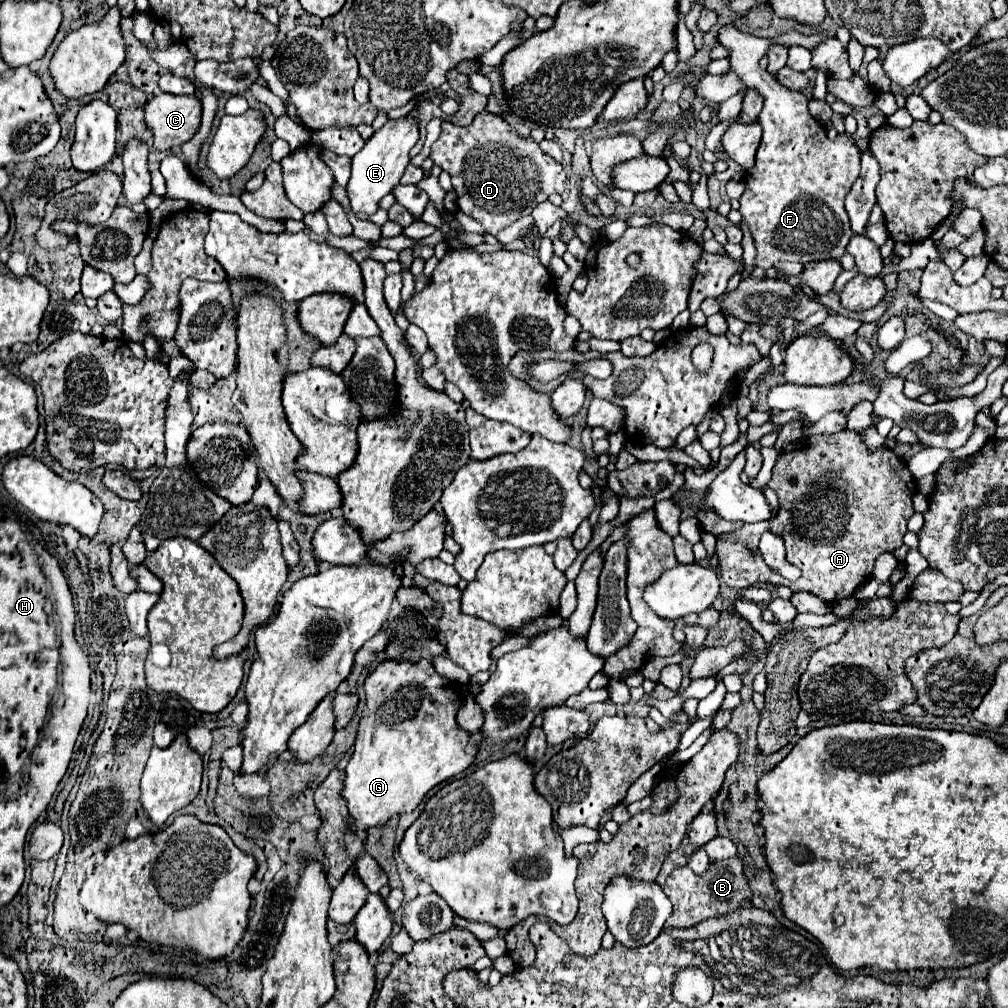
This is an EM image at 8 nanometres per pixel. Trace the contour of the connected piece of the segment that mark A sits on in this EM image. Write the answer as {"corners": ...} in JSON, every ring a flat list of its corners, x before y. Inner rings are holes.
{"corners":[[841,430,831,436,813,436,811,444,803,450,785,452,777,458,769,488,773,488,779,496,779,516,769,521,746,523,729,534,717,536,721,580,737,590,749,588,757,582,783,584,789,586,793,592,809,592,825,602,839,602,843,598,853,596,853,592,869,580,879,554,895,550,903,544,903,536,907,532,907,518,915,514,913,494,917,492,917,486,913,482,915,480,907,464,893,450,879,448,871,452,859,438,859,434,853,430],[791,480,795,480,797,486,791,486],[767,530,779,534,785,540,787,560,799,566,803,572,797,582,789,582,781,578,775,570,767,568,757,550,761,535]]}

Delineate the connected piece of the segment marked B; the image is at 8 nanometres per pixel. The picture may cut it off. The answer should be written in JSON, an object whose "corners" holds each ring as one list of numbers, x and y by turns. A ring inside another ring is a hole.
{"corners":[[741,856,711,862,703,876,697,876,689,866,679,866,667,878,663,892,673,902,673,914,665,922,665,928,689,928,703,920,729,914,733,910,739,910,743,906,743,902,749,902,753,896,753,892,747,884,747,878,743,874]]}

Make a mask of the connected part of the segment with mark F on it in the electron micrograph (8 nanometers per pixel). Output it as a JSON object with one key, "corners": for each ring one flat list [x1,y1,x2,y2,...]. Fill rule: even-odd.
{"corners":[[723,26,717,42,731,52,727,58,731,72,737,72,745,88,759,92,765,100,759,114,763,128,761,146,755,166,745,176,747,190,739,198,739,212,751,230,757,250,755,264,769,270,779,260,799,264,839,260,853,238,843,200,859,176,859,150,843,134,831,142,821,122,815,122,809,114,809,98,803,92,781,86,767,70,759,68,759,58,765,56,771,44,769,38,749,36,733,26]]}

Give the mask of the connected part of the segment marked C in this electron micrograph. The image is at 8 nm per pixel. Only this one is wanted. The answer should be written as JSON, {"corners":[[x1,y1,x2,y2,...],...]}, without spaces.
{"corners":[[159,92,145,104,145,124,153,130,153,146,161,152,189,142,201,124,201,102,195,96,169,96]]}

